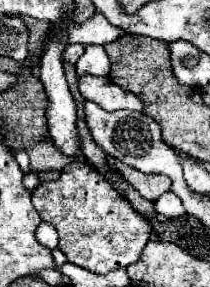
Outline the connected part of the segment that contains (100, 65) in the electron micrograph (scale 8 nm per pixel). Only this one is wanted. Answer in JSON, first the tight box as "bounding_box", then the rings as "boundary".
{"bounding_box":[76,46,110,76],"boundary":[[[86,46],[86,52],[76,62],[78,76],[94,74],[94,76],[108,76],[110,60],[104,52],[104,46]]]}

